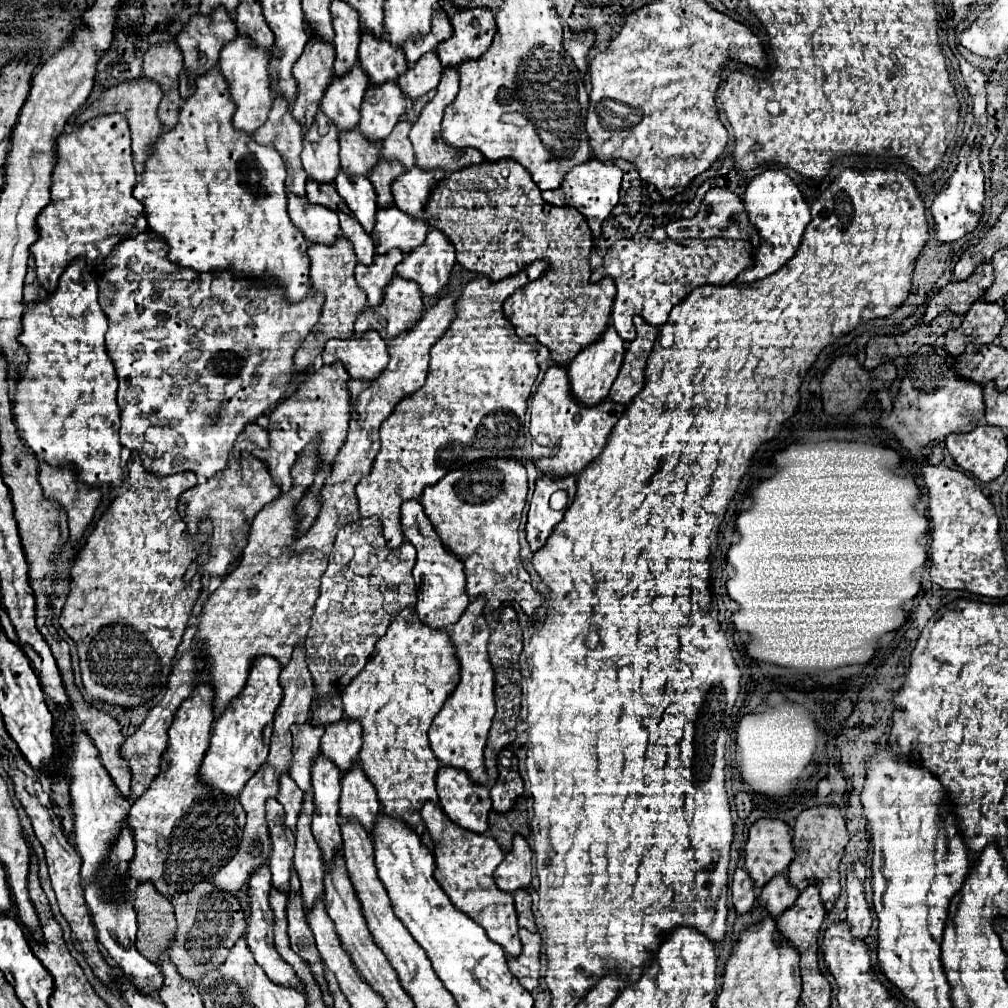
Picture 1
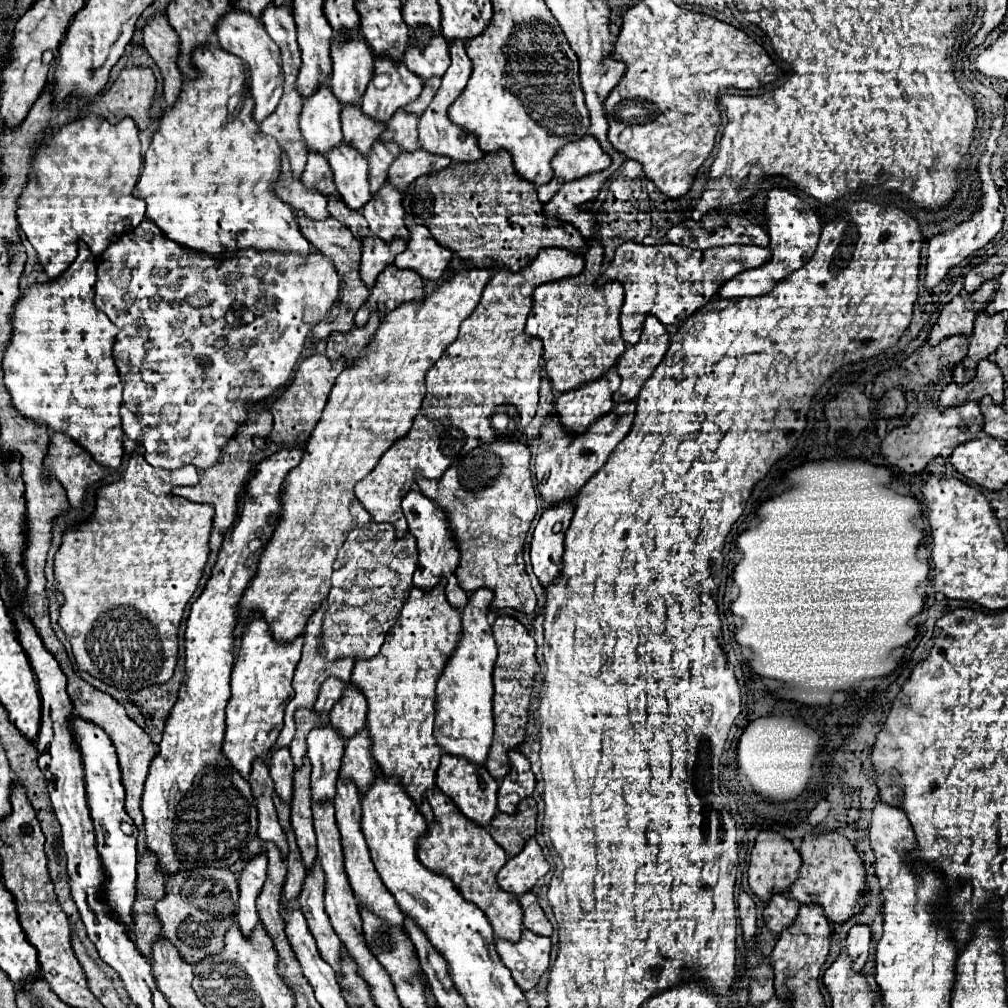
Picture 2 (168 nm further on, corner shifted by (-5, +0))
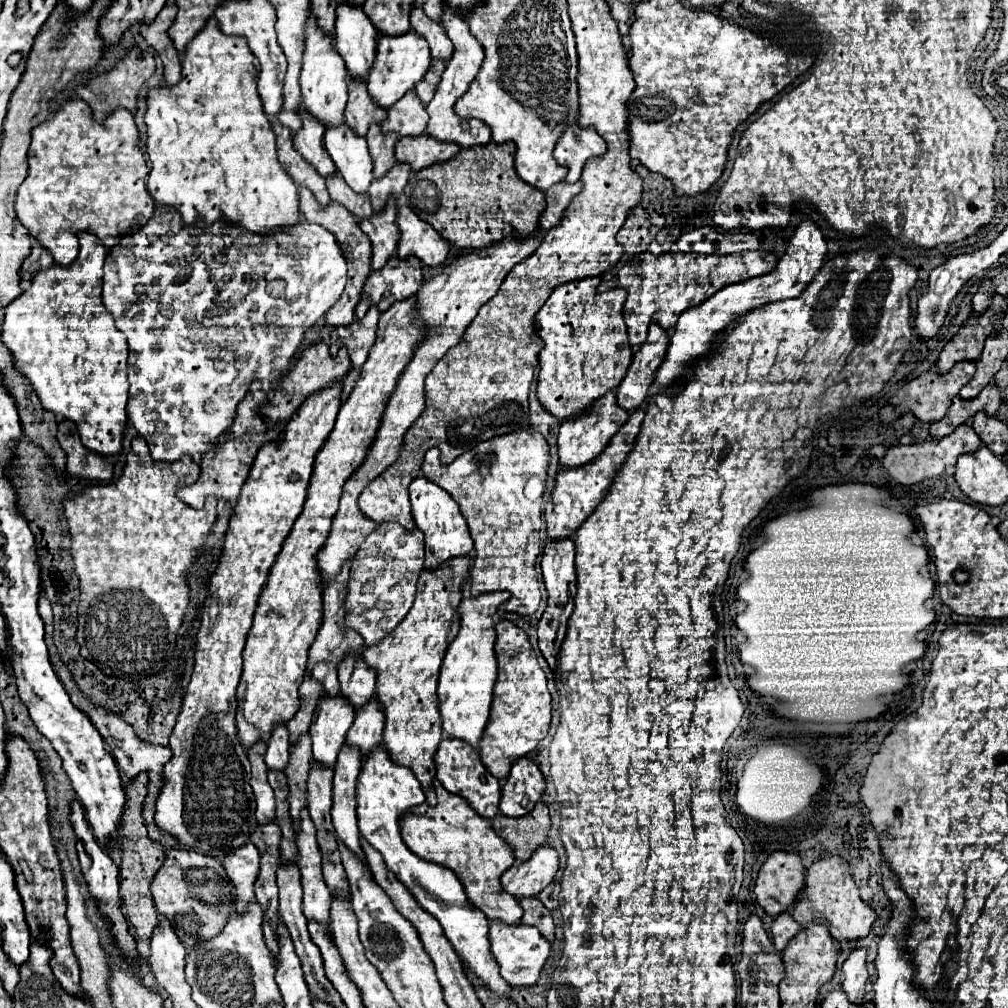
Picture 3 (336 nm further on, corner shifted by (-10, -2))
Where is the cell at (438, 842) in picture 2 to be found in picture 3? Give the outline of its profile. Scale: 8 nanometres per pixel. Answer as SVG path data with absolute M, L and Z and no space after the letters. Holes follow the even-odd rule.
M435 781L435 793L435 807L421 803L401 815L401 837L405 845L421 859L449 867L463 883L469 901L481 909L487 919L503 921L507 925L519 923L521 905L513 895L503 891L499 881L499 877L515 863L511 845L507 845L505 839L497 837L491 823L475 813L463 797L449 793L439 781Z

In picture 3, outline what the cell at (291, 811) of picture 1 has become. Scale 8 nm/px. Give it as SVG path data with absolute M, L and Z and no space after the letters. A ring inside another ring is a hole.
M277 725L271 731L271 739L267 741L267 753L265 753L265 763L269 769L283 771L289 761L289 733L285 725Z

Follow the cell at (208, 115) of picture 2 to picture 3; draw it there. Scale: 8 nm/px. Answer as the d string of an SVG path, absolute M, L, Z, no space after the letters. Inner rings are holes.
M213 17L211 25L187 45L179 83L151 87L147 91L145 147L153 163L147 189L155 203L177 207L185 225L209 225L217 219L225 219L239 223L249 231L267 233L271 229L281 229L283 225L295 225L301 219L297 203L299 189L277 161L275 133L271 131L257 93L257 73L257 59L251 53L247 39L225 35Z

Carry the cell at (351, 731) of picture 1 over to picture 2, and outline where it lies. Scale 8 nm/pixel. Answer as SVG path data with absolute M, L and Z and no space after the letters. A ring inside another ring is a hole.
M348 685L340 703L336 703L330 711L330 727L344 739L350 739L366 729L366 699L356 687Z

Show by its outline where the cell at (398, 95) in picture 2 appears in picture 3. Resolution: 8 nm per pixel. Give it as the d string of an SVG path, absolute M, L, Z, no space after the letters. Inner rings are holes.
M413 29L403 33L403 37L379 37L377 39L377 53L371 67L371 73L367 77L367 89L373 101L381 107L391 107L395 101L399 101L409 89L413 89L423 75L427 73L427 65L431 61L429 45L419 37Z

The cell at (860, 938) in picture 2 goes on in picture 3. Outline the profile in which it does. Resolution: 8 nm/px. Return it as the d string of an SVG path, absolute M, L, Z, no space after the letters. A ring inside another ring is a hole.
M855 949L849 959L843 963L843 983L841 989L847 993L853 1005L861 1005L865 1001L865 983L867 983L867 967L865 967L865 949Z

